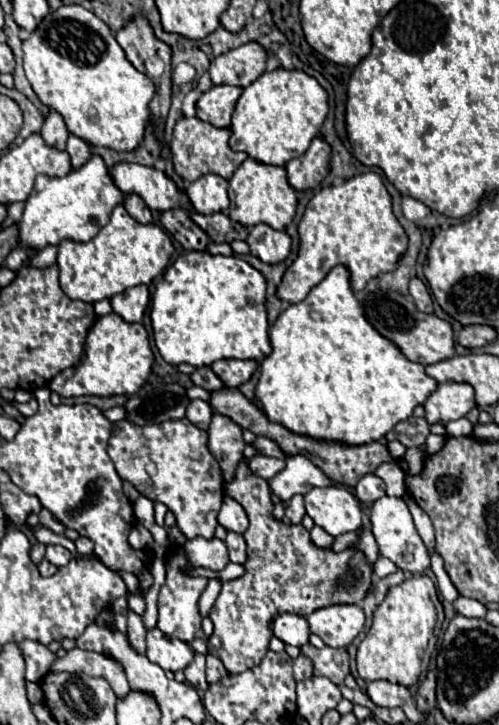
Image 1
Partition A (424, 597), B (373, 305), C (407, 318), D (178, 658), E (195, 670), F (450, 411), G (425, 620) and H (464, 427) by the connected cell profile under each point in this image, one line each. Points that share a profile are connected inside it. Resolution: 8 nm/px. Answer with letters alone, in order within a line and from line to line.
A G
B C
D
E
F
H

